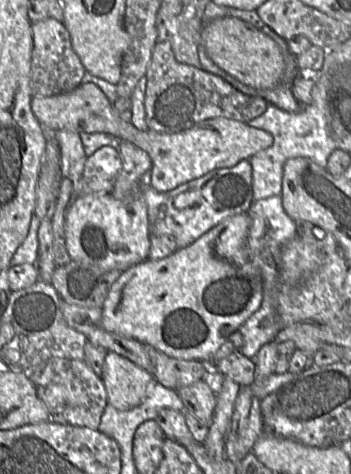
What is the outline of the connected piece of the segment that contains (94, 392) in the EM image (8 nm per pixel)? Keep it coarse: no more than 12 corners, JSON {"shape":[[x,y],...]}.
{"shape":[[52,358],[24,373],[63,389],[67,424],[98,430],[108,404],[84,360]]}

